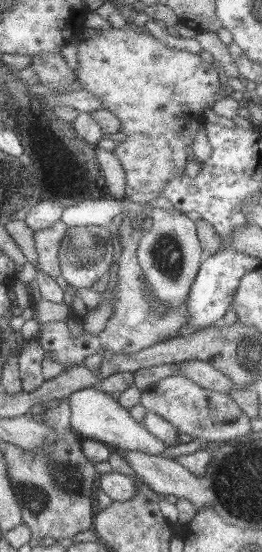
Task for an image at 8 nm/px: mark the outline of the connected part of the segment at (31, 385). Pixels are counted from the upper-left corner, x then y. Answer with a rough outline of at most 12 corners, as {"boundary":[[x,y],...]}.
{"boundary":[[37,337],[18,352],[21,391],[31,393],[44,382],[40,367],[46,352]]}

